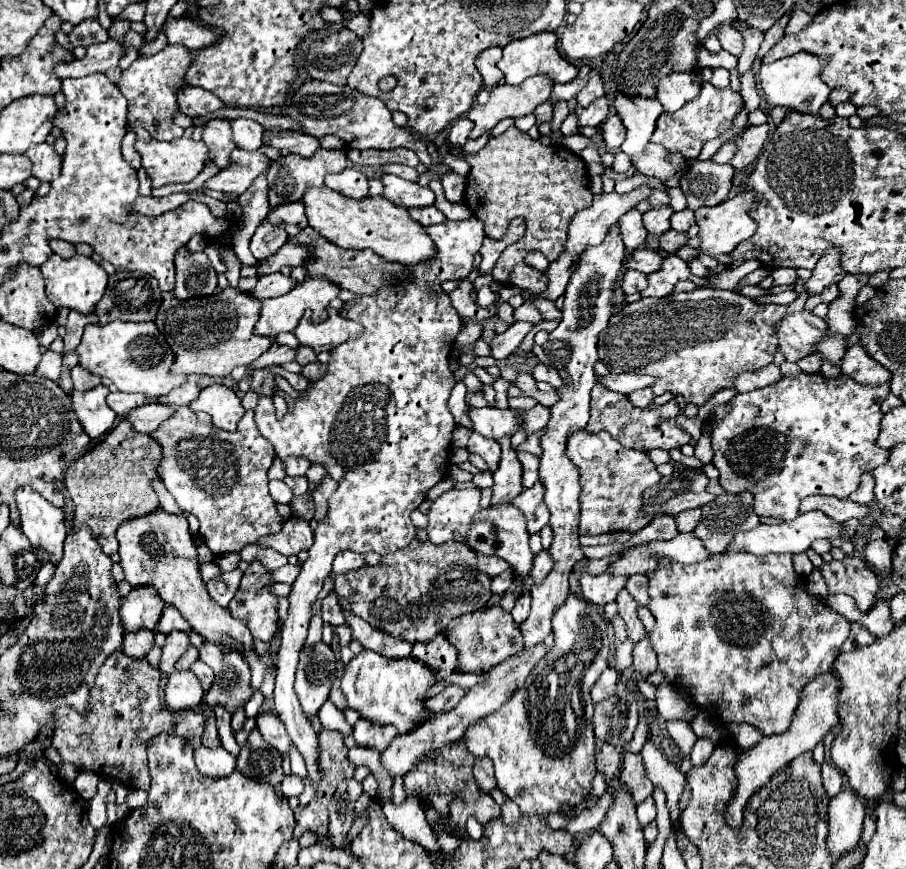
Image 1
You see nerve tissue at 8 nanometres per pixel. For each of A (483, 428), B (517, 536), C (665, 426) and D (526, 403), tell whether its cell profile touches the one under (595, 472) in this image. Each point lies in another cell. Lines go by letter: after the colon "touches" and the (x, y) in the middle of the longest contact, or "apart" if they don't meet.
A: apart
B: apart
C: touches (616, 439)
D: apart

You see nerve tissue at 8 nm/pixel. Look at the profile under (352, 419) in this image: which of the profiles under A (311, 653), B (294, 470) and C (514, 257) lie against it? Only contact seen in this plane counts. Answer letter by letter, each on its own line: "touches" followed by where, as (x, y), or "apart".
A: touches (294, 685)
B: touches (298, 455)
C: touches (482, 223)

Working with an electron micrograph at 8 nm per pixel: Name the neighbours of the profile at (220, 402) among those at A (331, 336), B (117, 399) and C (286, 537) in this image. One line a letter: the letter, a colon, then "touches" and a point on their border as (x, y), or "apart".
A: apart
B: apart
C: apart

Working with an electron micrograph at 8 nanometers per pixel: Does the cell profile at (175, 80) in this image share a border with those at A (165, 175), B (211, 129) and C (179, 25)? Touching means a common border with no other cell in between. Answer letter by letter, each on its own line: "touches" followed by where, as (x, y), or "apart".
A: touches (167, 140)
B: apart
C: touches (183, 46)

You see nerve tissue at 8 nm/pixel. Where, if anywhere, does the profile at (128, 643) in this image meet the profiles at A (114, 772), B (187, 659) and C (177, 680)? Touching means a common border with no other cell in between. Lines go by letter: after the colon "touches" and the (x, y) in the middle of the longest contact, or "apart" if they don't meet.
A: touches (131, 656)
B: apart
C: apart

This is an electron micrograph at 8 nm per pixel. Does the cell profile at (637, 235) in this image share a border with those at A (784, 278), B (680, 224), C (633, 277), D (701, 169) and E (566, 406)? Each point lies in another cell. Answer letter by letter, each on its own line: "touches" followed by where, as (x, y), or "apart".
A: apart
B: apart
C: apart
D: apart
E: touches (621, 239)

